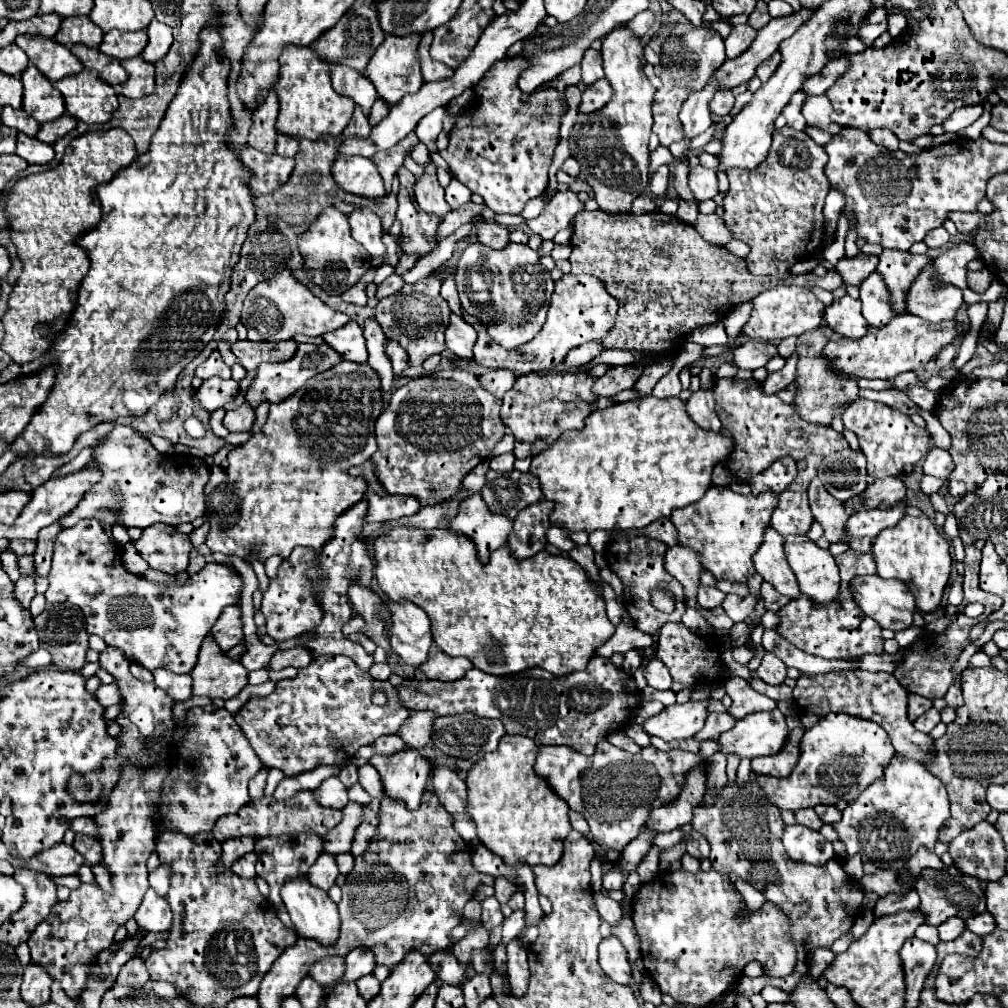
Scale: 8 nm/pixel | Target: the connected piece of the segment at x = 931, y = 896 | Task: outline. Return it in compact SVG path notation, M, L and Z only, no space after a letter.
M955 868L949 870L925 870L915 882L913 888L921 896L921 908L927 914L927 924L939 926L947 918L957 916L957 918L971 918L975 914L985 912L985 890L979 880L975 878L963 878Z

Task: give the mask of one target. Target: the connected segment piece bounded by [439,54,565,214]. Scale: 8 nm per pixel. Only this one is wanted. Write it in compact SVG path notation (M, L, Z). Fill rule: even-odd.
M519 54L515 58L503 58L503 62L495 62L495 66L485 74L483 82L479 82L475 88L473 108L455 116L455 126L449 132L449 146L439 152L447 160L451 174L475 194L483 196L485 204L495 214L521 214L527 200L545 192L549 180L547 172L557 146L555 136L559 134L559 120L565 114L555 88L523 94L517 88L519 70L523 70L523 58L519 58Z

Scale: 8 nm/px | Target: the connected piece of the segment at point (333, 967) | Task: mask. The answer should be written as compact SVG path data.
M327 956L327 958L319 960L319 962L315 962L309 968L309 976L319 986L325 986L325 984L335 982L337 978L343 976L343 958L339 958L339 956Z

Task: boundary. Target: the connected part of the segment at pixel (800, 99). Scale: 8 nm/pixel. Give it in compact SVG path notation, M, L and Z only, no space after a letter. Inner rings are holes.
M795 92L793 94L793 98L791 98L791 102L785 106L785 110L783 110L783 116L785 116L785 120L787 120L787 126L791 126L791 128L795 128L795 130L805 130L805 118L803 118L803 114L801 114L801 106L803 106L803 102L805 102L805 98L807 98L807 94L805 92Z

